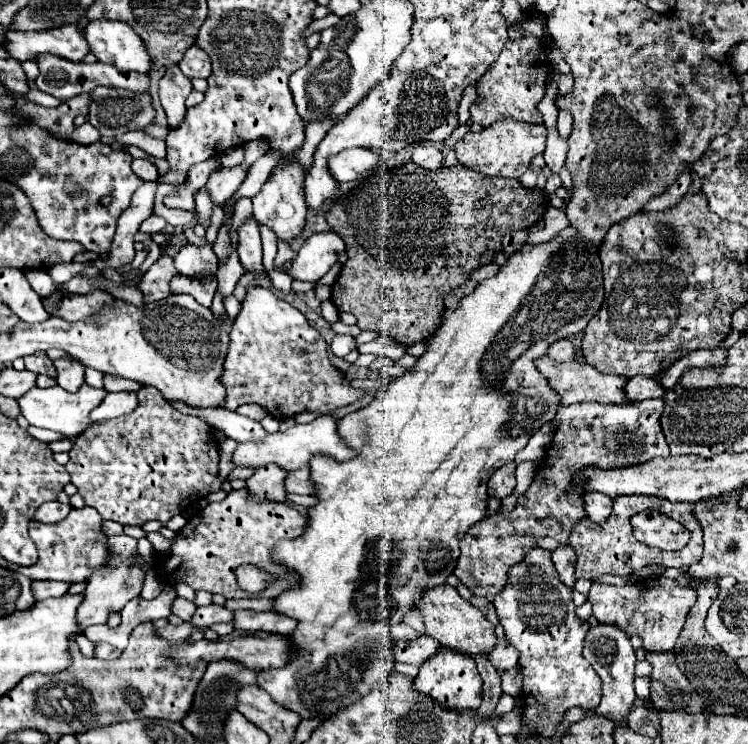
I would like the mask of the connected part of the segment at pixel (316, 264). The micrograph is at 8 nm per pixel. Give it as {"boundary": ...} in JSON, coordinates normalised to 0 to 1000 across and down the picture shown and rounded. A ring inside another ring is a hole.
{"boundary":[[[445,310],[421,313],[397,337],[397,345],[389,348],[386,359],[378,359],[376,364],[389,370],[392,378],[424,380],[451,351],[453,337],[461,337],[461,327],[456,327],[456,319],[448,319]]]}

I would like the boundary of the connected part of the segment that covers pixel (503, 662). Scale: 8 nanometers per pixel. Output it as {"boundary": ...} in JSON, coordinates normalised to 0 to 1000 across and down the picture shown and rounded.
{"boundary":[[[667,859],[654,888],[656,888],[659,897],[675,902],[675,899],[689,897],[691,894],[691,886],[694,886],[694,875],[678,859]]]}

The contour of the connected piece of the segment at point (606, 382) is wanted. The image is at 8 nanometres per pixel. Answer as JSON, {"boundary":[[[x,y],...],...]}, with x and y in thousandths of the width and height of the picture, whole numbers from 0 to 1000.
{"boundary":[[[734,480],[718,483],[718,496],[734,509],[734,520],[739,520],[745,528],[750,528],[753,544],[766,544],[766,542],[777,542],[777,539],[795,539],[795,542],[803,542],[803,544],[841,542],[841,536],[836,534],[838,507],[820,507],[820,504],[811,504],[811,501],[801,501],[787,488],[774,488],[774,485],[745,488]]]}

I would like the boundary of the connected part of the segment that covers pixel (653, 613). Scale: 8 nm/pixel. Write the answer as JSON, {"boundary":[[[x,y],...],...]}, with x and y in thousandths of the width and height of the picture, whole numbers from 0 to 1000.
{"boundary":[[[873,776],[857,781],[857,794],[852,794],[852,800],[849,794],[841,800],[838,792],[795,781],[785,805],[793,813],[793,827],[801,837],[828,840],[830,845],[836,845],[836,851],[854,853],[862,864],[862,875],[897,875],[913,845],[916,829],[932,805],[932,797],[926,789],[905,789],[900,778]]]}

